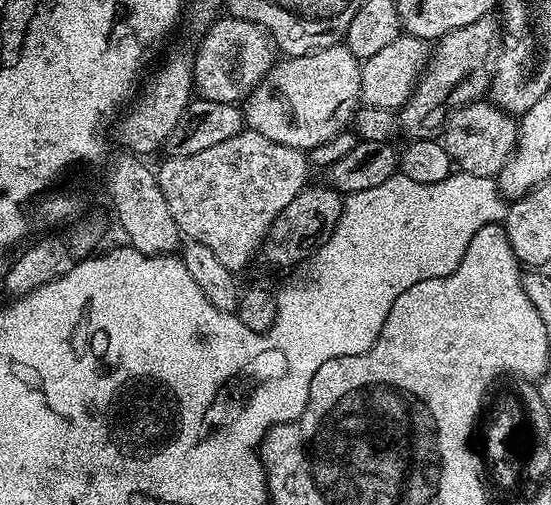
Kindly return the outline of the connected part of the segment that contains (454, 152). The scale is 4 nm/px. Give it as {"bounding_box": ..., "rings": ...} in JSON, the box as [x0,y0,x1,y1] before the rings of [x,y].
{"bounding_box":[443,99,519,178],"rings":[[[480,99],[454,108],[445,119],[443,144],[454,166],[462,173],[496,178],[501,168],[509,162],[517,145],[519,121],[512,113],[498,109],[488,100]]]}

